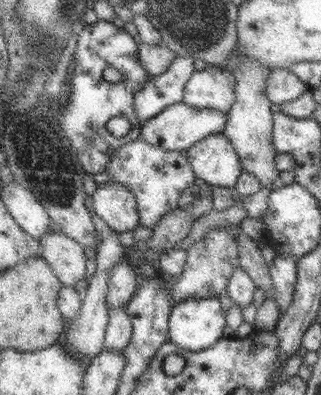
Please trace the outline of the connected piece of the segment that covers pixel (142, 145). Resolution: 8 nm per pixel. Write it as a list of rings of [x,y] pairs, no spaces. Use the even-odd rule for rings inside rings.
[[[143,137],[117,149],[106,174],[109,180],[127,184],[129,190],[136,194],[140,207],[140,225],[153,229],[167,212],[179,208],[179,198],[183,190],[195,190],[194,184],[198,178],[187,152],[169,151],[157,145],[150,145]]]

